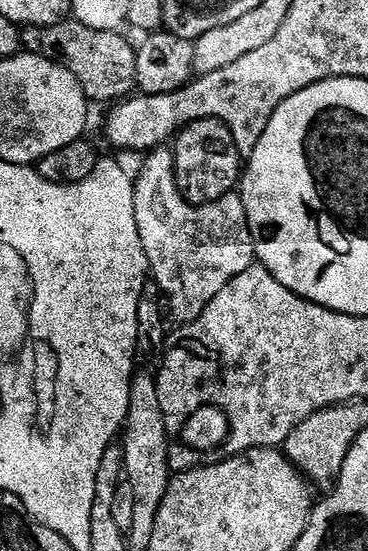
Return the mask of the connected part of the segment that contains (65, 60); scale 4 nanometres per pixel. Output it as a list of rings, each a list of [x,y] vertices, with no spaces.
[[[63,21],[51,27],[22,27],[21,32],[23,48],[31,55],[43,55],[59,63],[72,73],[80,81],[87,100],[110,105],[125,100],[135,90],[138,53],[135,44],[130,44],[122,33],[88,29],[88,25],[77,21]]]

